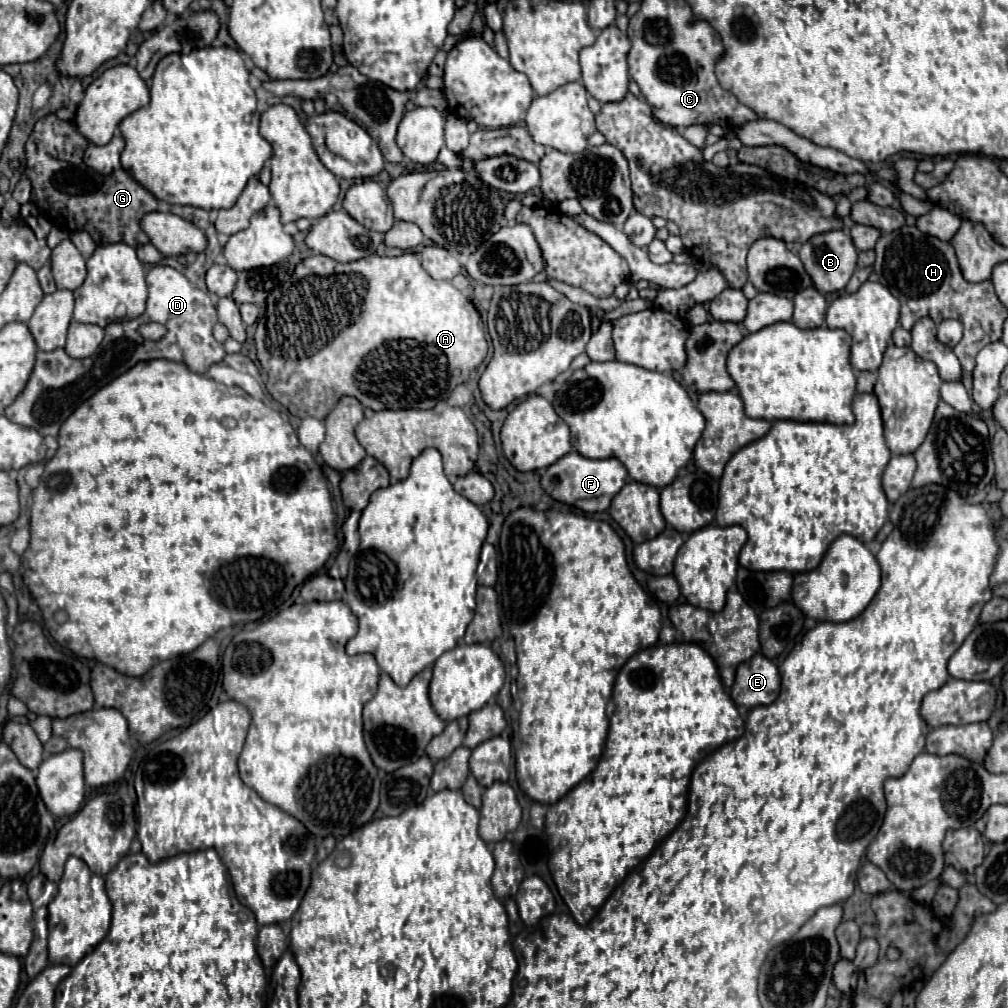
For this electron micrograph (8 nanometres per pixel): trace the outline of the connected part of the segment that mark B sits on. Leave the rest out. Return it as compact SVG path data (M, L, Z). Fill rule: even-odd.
M827 231L823 235L813 235L807 243L803 243L799 257L819 293L843 291L857 267L857 249L851 241L851 235L845 231Z

